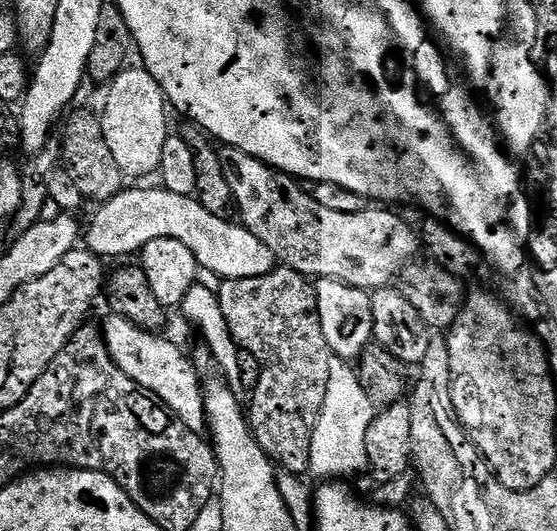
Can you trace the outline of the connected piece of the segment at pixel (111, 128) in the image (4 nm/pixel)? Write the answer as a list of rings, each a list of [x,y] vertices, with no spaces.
[[[123,69],[117,77],[109,80],[110,96],[106,99],[106,108],[100,111],[104,141],[110,143],[112,157],[118,159],[123,176],[153,176],[158,170],[158,158],[164,151],[164,141],[168,134],[168,104],[157,81],[150,78],[145,69],[130,70]]]

